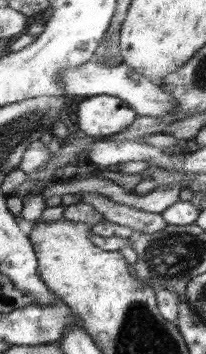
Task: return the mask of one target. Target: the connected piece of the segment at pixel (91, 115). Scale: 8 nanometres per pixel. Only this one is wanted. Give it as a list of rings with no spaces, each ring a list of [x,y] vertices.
[[[96,95],[79,103],[77,126],[87,135],[104,138],[132,125],[136,115],[132,106],[120,97]]]

